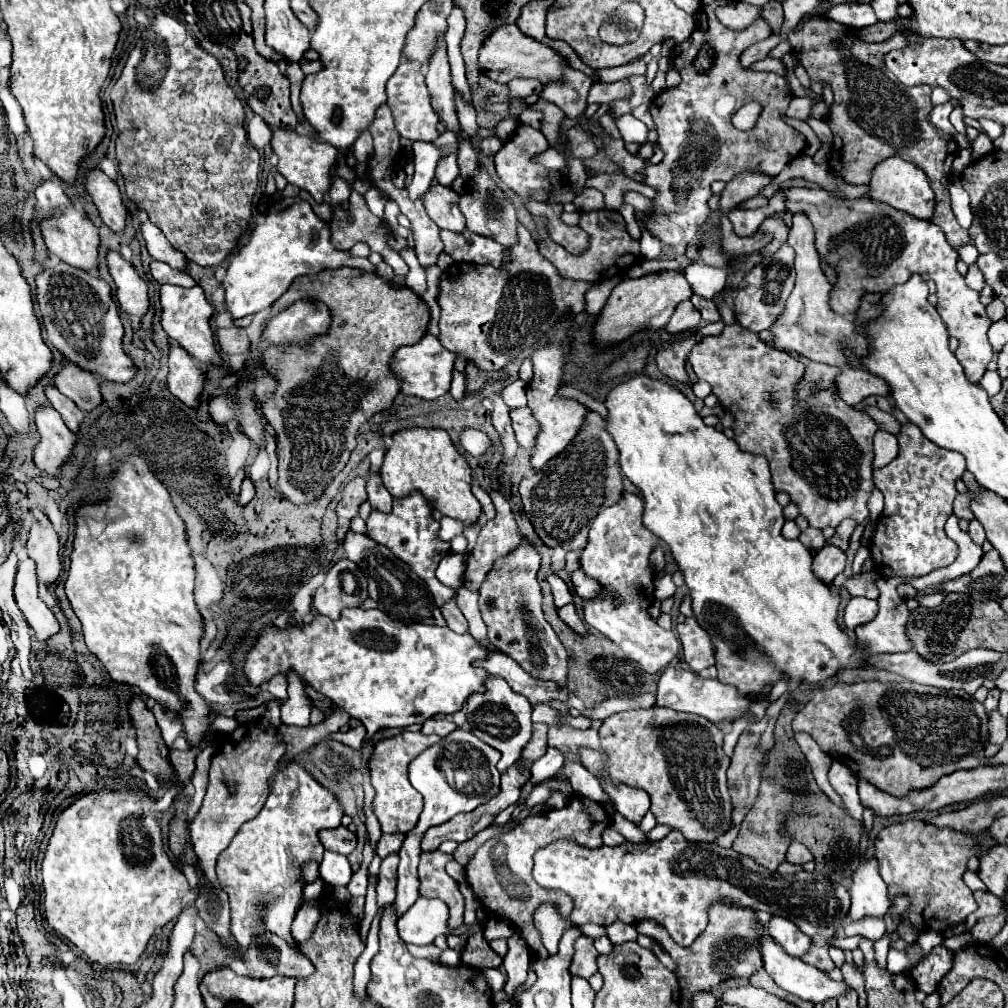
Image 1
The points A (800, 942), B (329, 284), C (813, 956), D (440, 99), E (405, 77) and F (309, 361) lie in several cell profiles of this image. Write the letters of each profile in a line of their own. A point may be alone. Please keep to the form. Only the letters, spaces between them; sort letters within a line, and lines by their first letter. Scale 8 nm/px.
A
B F
C
D
E

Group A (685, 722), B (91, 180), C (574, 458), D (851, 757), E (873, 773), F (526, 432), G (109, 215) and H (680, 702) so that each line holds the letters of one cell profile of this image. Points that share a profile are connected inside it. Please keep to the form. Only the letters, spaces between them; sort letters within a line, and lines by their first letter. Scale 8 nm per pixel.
A
B G
C
D E
F
H

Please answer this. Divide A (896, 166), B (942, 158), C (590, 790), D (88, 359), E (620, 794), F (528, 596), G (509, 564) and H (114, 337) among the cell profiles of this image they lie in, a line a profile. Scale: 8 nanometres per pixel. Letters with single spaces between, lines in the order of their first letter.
A
B
C
D H
E
F G

